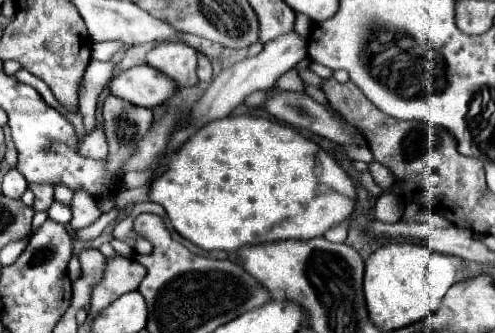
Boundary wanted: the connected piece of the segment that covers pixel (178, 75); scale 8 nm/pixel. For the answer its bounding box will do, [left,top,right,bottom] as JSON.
[147,42,197,88]

